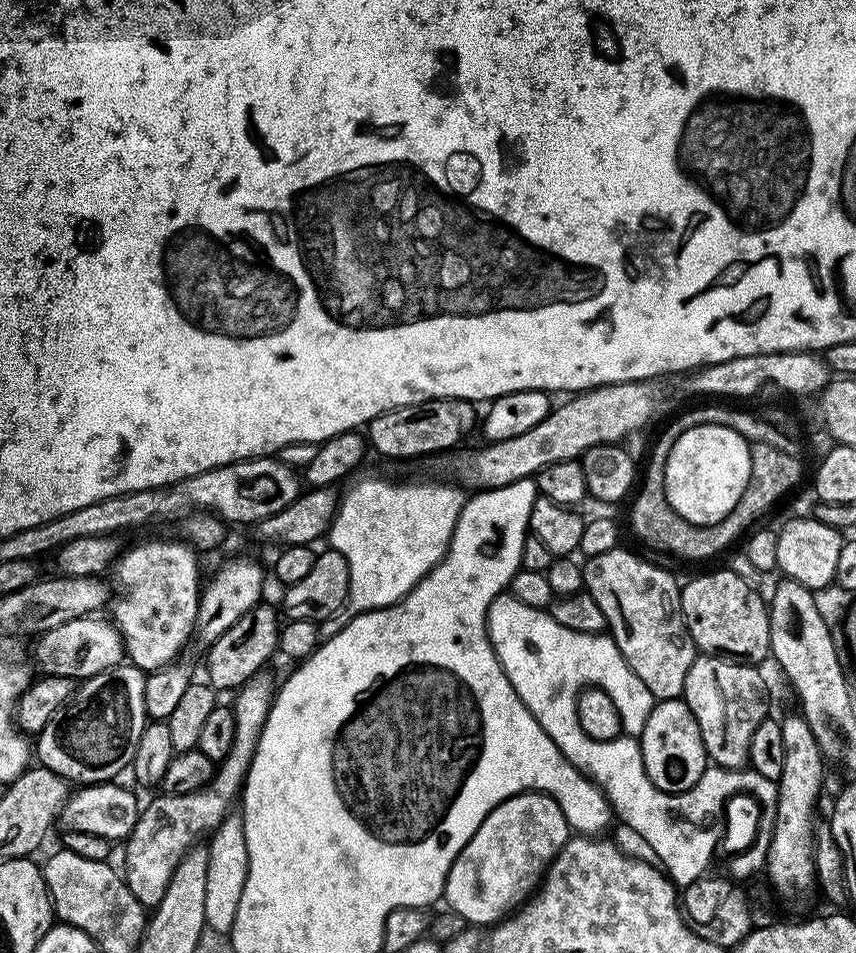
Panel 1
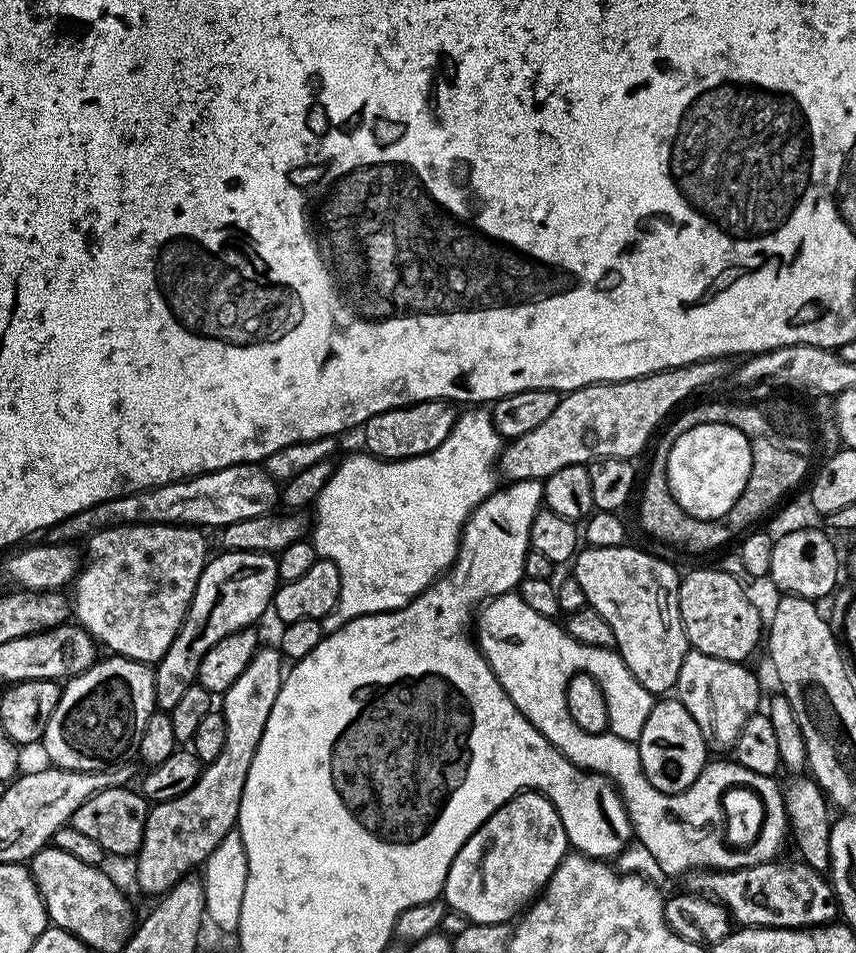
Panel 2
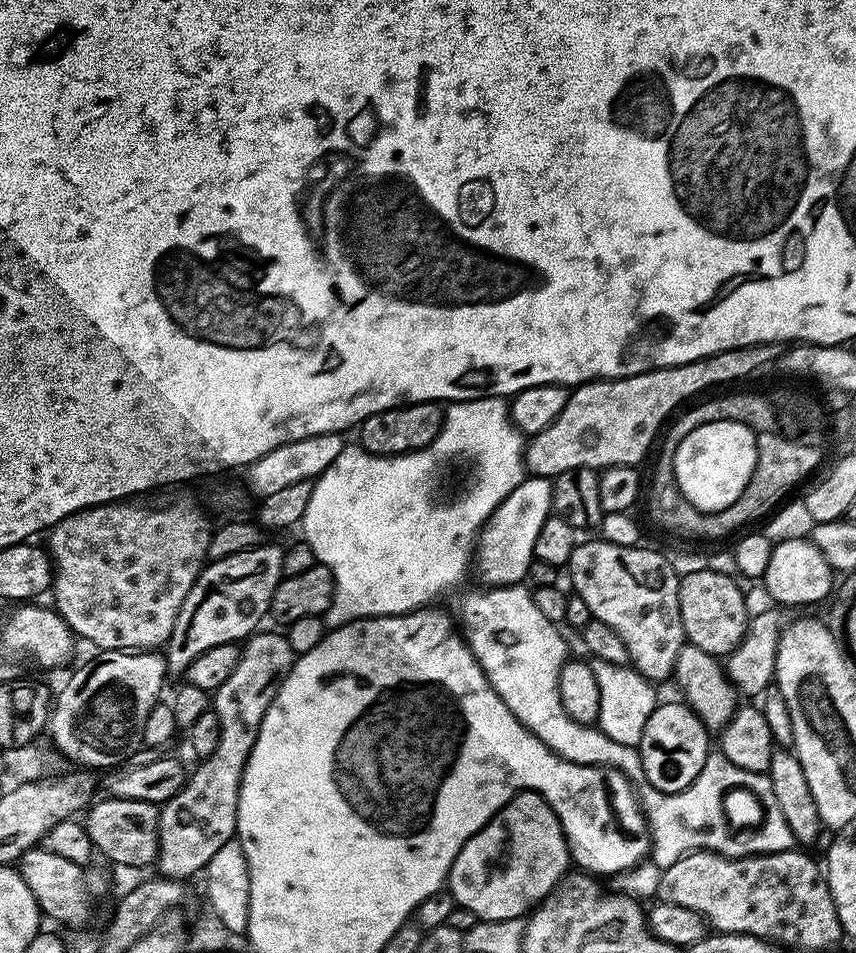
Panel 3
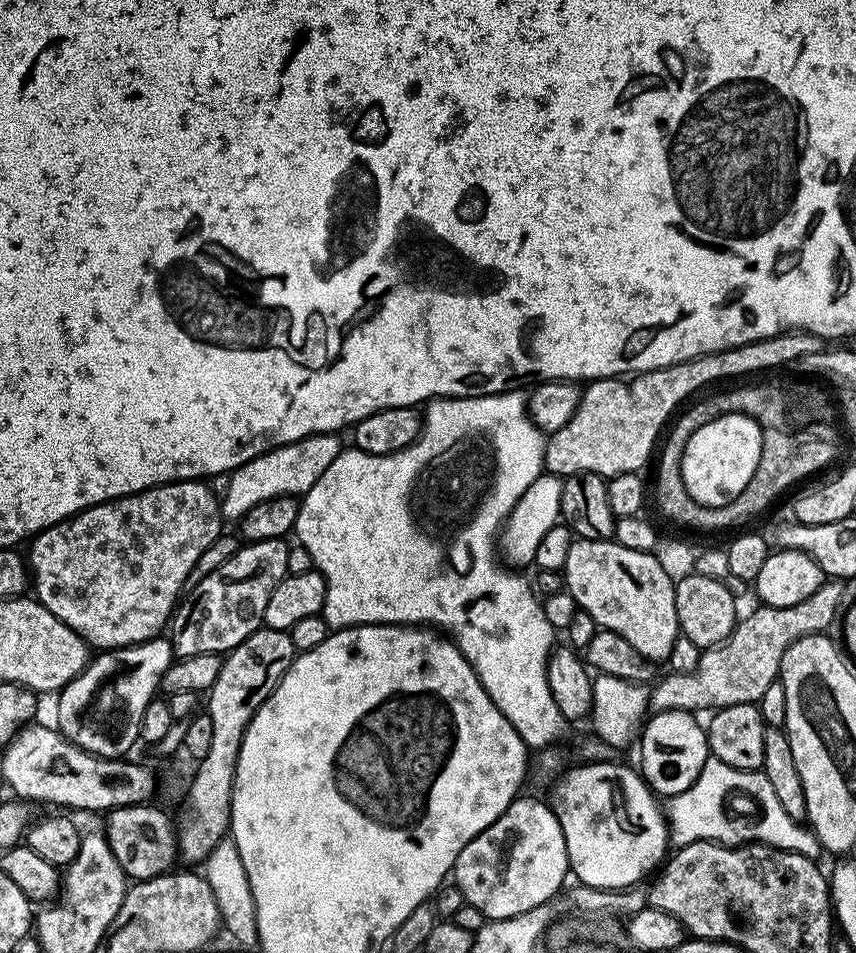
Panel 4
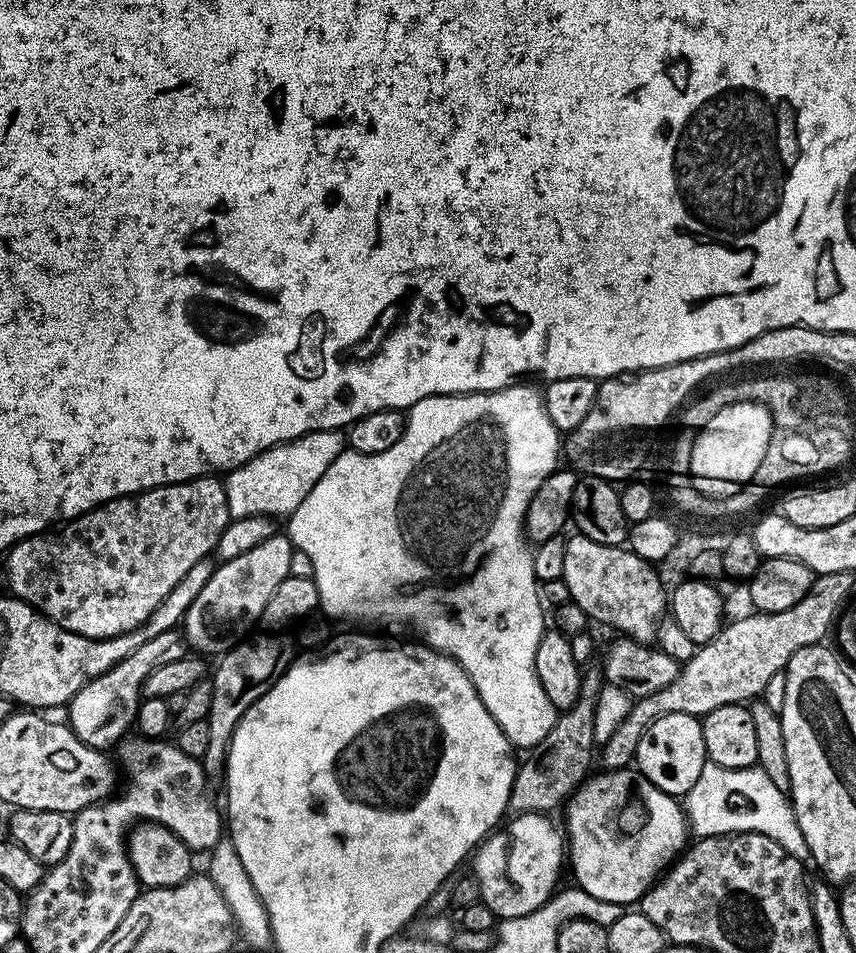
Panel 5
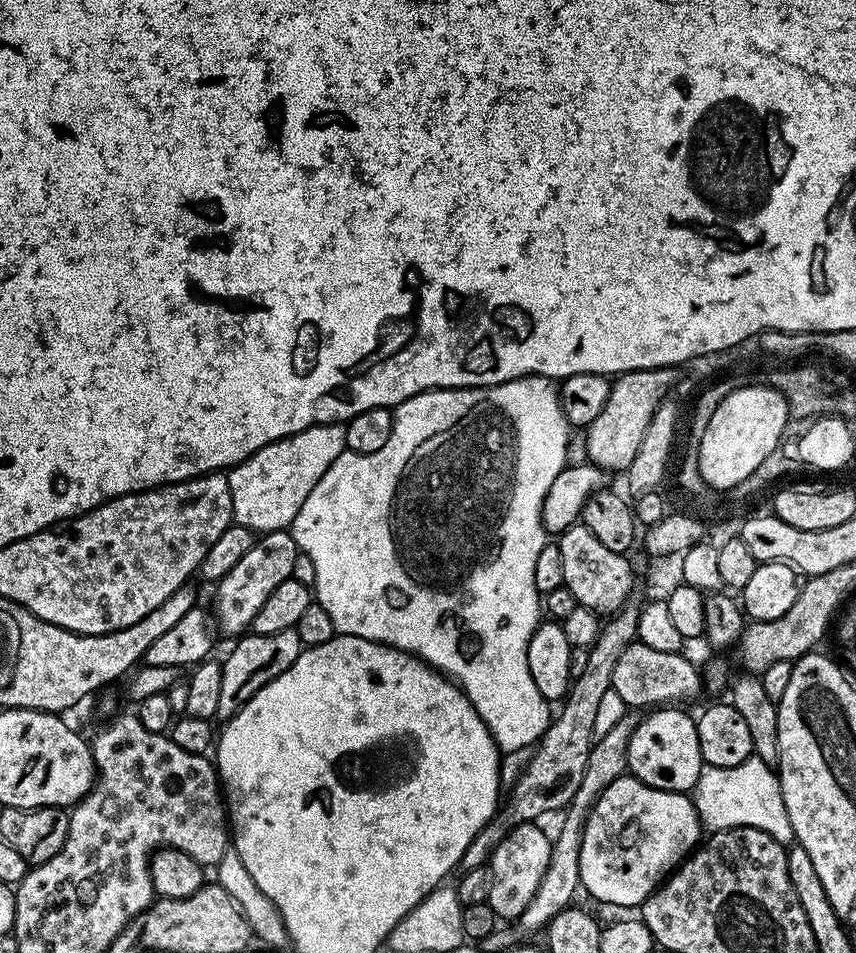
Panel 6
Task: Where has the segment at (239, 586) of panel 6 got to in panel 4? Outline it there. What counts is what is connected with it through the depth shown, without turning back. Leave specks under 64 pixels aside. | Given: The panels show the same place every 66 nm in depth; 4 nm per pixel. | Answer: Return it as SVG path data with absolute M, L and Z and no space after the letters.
M285 539L247 543L202 582L193 585L187 593L188 598L183 599L170 621L173 653L180 658L207 652L227 654L259 630L264 623L270 594L287 576L289 547Z

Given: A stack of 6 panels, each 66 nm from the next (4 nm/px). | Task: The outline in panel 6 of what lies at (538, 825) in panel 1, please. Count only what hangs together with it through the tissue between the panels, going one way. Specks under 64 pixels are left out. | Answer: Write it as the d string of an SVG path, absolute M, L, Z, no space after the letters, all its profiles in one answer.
M535 823L518 825L507 838L492 852L490 857L490 871L492 873L492 885L488 895L488 905L496 912L497 917L505 921L512 922L515 916L520 916L528 907L532 900L537 899L536 891L538 882L542 882L542 874L546 874L546 866L550 866L550 854L552 853L552 840L542 829L536 828Z

